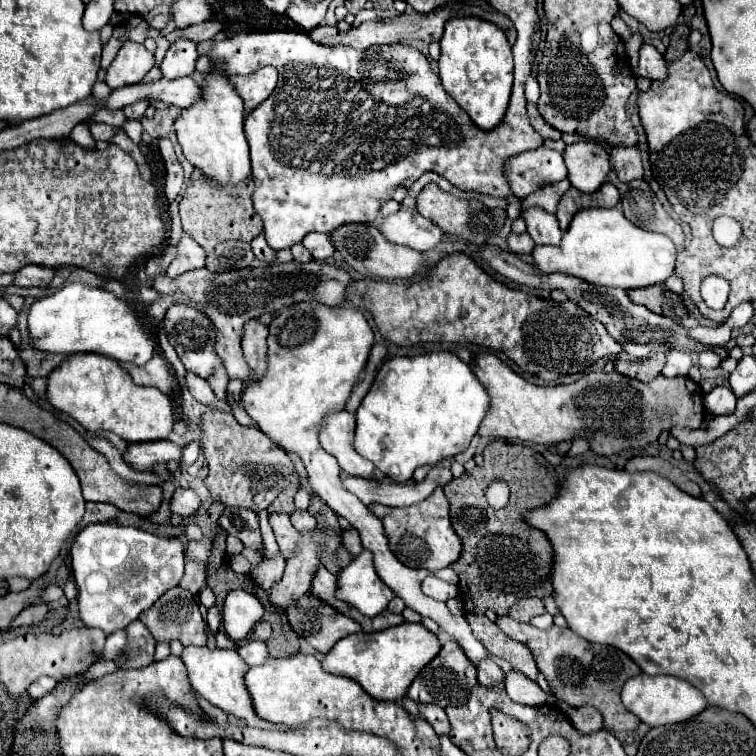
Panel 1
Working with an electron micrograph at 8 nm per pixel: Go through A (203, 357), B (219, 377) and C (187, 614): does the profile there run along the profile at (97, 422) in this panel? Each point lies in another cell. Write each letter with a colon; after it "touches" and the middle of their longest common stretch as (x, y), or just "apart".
A: apart
B: apart
C: apart

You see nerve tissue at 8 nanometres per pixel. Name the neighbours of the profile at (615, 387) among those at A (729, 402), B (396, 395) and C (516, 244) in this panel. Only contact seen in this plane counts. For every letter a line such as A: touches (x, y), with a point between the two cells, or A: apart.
A: touches (703, 402)
B: touches (486, 392)
C: apart

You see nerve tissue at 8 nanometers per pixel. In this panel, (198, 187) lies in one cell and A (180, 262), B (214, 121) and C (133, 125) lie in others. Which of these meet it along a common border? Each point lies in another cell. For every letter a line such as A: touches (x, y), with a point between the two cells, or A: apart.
A: touches (195, 240)
B: touches (212, 180)
C: apart

